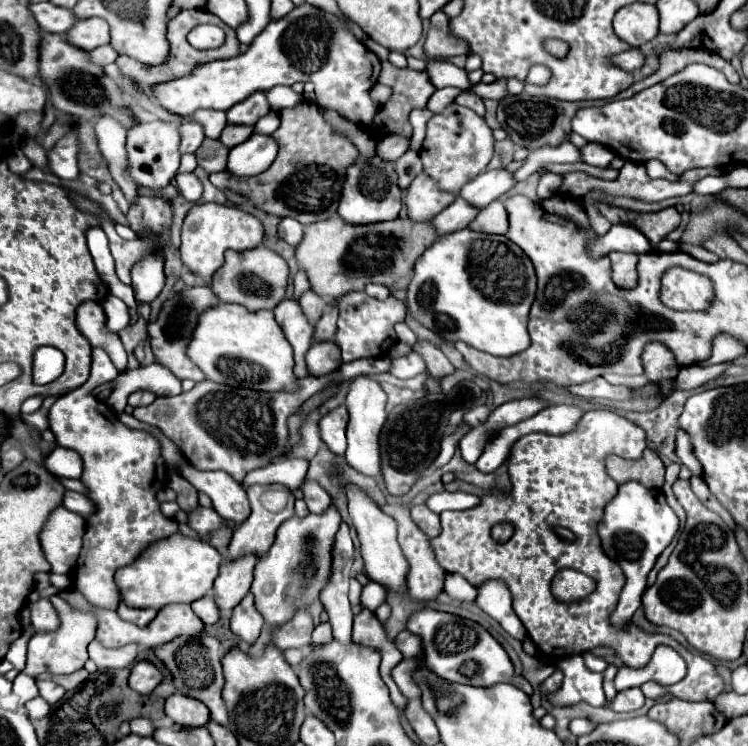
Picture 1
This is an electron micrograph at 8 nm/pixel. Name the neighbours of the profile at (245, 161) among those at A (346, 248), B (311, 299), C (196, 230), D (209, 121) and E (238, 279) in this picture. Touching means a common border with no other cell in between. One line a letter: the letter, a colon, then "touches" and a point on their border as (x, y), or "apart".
A: apart
B: apart
C: apart
D: apart
E: apart

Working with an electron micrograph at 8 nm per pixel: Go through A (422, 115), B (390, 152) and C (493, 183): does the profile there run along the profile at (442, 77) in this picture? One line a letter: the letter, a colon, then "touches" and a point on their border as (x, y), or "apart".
A: apart
B: apart
C: apart

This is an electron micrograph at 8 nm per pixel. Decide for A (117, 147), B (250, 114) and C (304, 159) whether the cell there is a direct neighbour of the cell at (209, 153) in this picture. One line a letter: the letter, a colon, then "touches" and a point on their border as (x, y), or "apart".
A: apart
B: apart
C: touches (218, 171)

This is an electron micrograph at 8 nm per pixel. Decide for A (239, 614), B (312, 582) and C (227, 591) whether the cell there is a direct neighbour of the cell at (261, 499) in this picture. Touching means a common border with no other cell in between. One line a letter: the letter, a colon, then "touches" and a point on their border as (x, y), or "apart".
A: apart
B: touches (275, 535)
C: touches (242, 556)

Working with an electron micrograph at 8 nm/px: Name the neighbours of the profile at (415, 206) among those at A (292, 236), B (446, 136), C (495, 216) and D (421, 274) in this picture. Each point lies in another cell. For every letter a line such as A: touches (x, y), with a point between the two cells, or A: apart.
A: apart
B: touches (437, 186)
C: apart
D: apart

